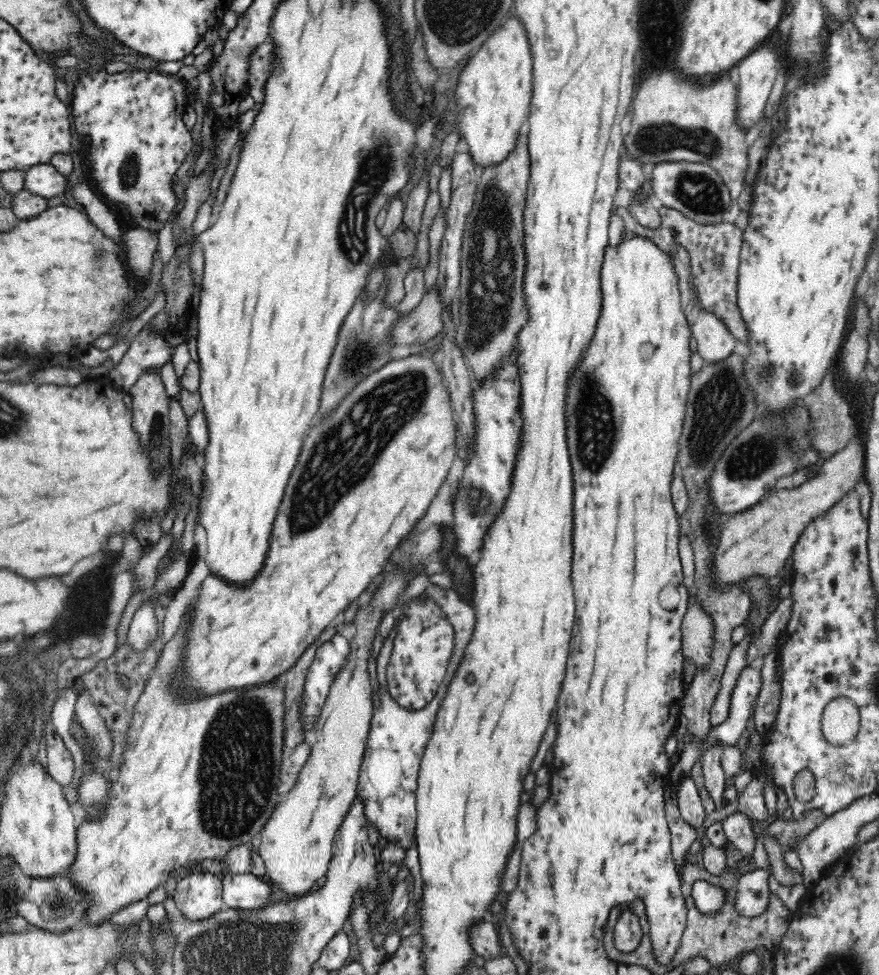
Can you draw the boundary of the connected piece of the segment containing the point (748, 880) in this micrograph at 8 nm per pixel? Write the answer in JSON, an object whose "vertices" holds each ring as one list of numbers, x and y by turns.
{"vertices":[[772,867,745,872,738,881,735,909,742,916,760,916,768,904,768,876]]}

